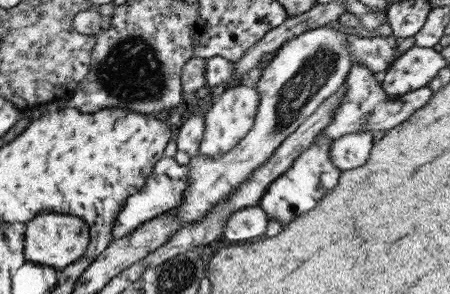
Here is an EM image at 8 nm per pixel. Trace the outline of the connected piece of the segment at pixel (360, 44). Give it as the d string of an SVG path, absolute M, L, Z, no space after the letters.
M387 31L371 37L349 35L349 52L353 62L365 65L375 73L391 65L398 45L399 40Z

